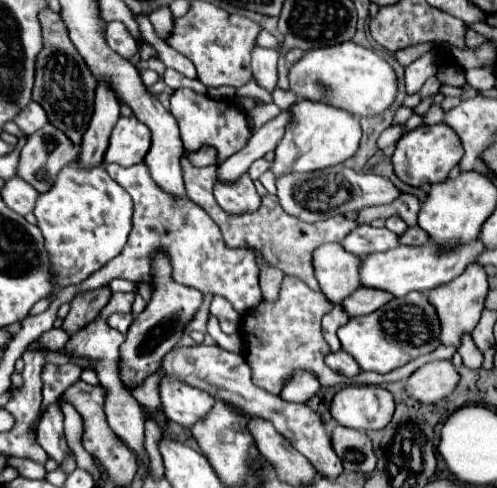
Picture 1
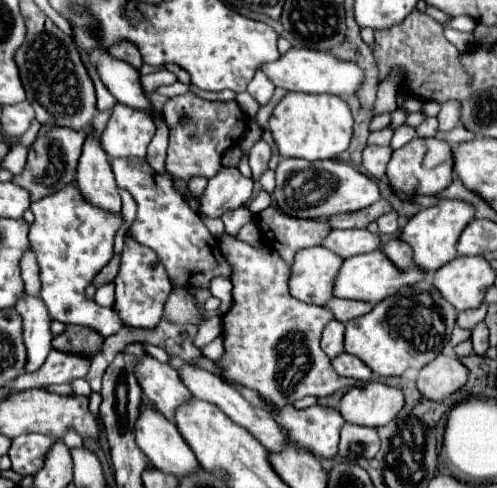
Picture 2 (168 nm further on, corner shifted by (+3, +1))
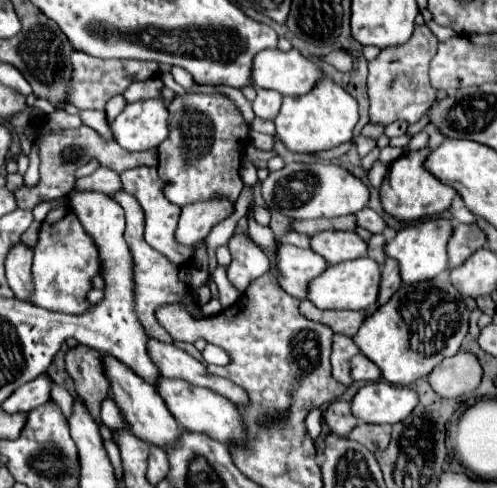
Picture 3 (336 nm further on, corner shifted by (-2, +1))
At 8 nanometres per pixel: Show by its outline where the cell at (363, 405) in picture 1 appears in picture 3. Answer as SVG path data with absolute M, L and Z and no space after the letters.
M386 381L366 383L352 401L352 413L364 423L400 423L418 405L418 395L410 387L394 387Z

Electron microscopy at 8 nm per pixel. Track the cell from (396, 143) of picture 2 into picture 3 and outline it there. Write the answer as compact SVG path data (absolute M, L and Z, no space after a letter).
M384 147L382 151L380 151L380 161L382 163L386 163L386 165L390 165L392 161L396 161L398 157L402 157L404 155L404 149L396 149L396 147Z

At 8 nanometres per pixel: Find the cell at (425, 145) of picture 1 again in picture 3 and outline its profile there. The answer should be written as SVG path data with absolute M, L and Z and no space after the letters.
M420 149L402 155L396 159L388 169L388 185L380 187L380 201L388 215L392 215L398 221L420 221L426 217L438 217L450 209L450 203L456 195L456 191L432 177L432 173L426 173L424 161L428 157L430 149Z

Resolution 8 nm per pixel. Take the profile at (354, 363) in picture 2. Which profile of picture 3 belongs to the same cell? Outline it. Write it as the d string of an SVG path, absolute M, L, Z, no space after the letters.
M362 353L354 355L350 365L352 365L352 379L354 381L378 381L380 379L380 369Z

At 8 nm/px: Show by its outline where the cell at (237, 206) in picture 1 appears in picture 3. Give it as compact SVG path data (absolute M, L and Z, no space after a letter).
M234 235L228 243L232 253L232 263L228 267L230 283L244 293L248 285L268 271L268 259L258 245L254 245L246 235Z

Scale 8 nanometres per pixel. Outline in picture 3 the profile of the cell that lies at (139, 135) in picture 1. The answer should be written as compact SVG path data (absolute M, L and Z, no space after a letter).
M162 97L142 99L124 107L112 123L114 139L128 151L156 149L168 137L168 109Z

